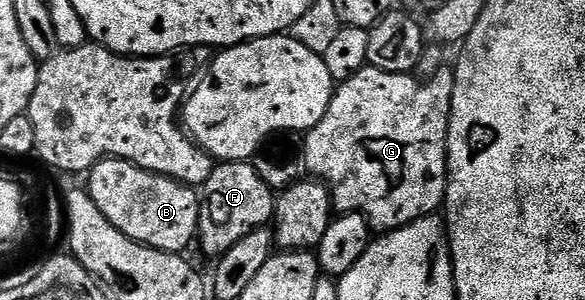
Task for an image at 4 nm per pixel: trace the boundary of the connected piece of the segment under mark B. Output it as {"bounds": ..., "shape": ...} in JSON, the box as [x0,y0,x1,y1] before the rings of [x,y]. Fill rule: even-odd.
{"bounds":[85,158,200,254],"shape":[[[103,158],[89,172],[91,178],[85,183],[85,189],[91,195],[93,204],[101,208],[101,216],[113,224],[129,240],[137,240],[154,250],[160,250],[166,254],[183,254],[196,241],[199,233],[199,196],[200,191],[193,186],[187,186],[172,178],[166,178],[160,174],[149,172],[145,168],[133,165],[120,158]]]}

